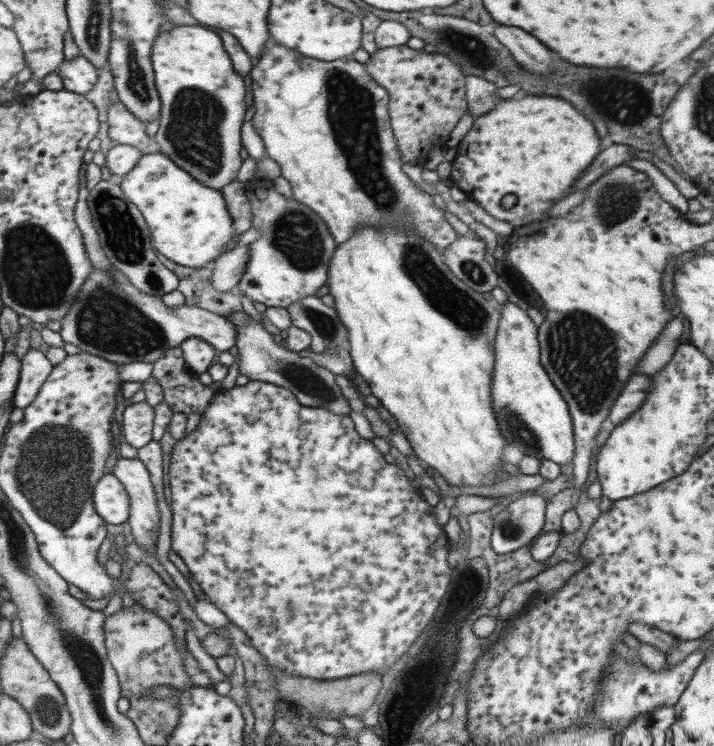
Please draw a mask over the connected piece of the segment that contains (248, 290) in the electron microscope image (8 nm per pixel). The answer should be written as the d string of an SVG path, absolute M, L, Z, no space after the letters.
M252 179L246 188L246 195L250 201L251 226L260 229L262 234L256 242L250 244L250 260L237 286L241 295L247 296L253 302L287 310L294 302L316 295L320 287L326 284L328 266L337 244L318 214L296 199L286 198L278 193L272 181Z

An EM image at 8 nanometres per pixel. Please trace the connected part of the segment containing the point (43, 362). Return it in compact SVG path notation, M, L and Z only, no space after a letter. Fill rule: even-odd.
M30 348L21 360L22 369L14 393L13 404L18 408L26 408L34 402L38 391L48 375L51 374L50 360L38 349Z

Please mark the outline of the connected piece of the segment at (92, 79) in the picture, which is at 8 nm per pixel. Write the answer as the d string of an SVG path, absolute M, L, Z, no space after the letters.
M82 54L74 60L64 60L58 68L62 78L63 90L86 95L90 93L98 82L97 68Z

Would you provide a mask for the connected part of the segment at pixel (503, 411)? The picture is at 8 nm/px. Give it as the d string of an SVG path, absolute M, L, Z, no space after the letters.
M516 304L502 305L501 312L492 375L492 406L500 433L508 444L520 446L525 455L564 466L574 458L572 417L567 402L542 367L538 328Z

